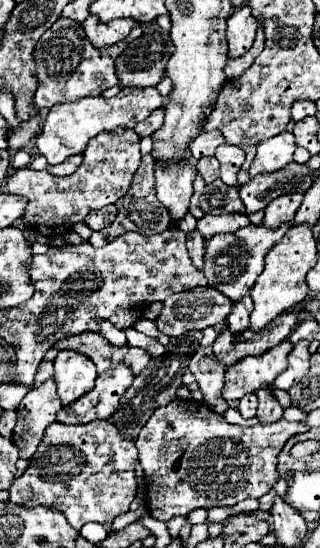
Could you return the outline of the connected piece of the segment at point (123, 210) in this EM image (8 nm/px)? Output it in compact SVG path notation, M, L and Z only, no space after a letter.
M145 154L145 156L141 158L141 164L139 164L135 176L133 176L133 184L131 184L129 192L127 192L121 200L117 200L117 204L115 204L115 206L117 206L117 218L115 218L107 228L97 230L97 232L91 234L89 244L91 244L93 248L101 248L101 246L105 246L105 244L111 242L113 238L117 238L119 234L129 232L129 230L139 232L139 234L153 236L153 234L161 234L163 230L169 228L169 222L171 222L171 220L169 220L169 212L165 210L165 206L163 206L163 204L157 200L157 196L155 196L153 168L155 168L155 164L153 164L153 156L151 156L151 154Z

